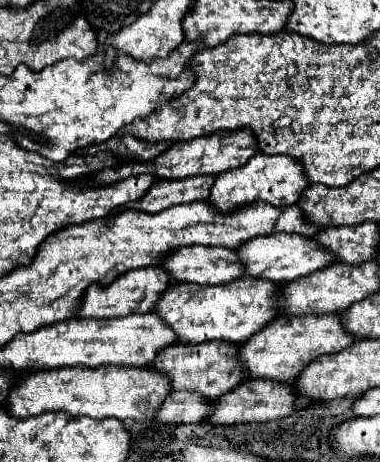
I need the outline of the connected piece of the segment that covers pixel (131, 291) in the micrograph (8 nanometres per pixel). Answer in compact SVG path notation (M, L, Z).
M157 266L135 268L115 278L107 286L93 282L79 300L77 316L79 318L119 318L119 316L129 316L129 314L145 314L151 310L151 304L159 300L159 292L163 292L163 288L167 288L169 282L171 282L169 276L163 272L163 268L157 268Z

